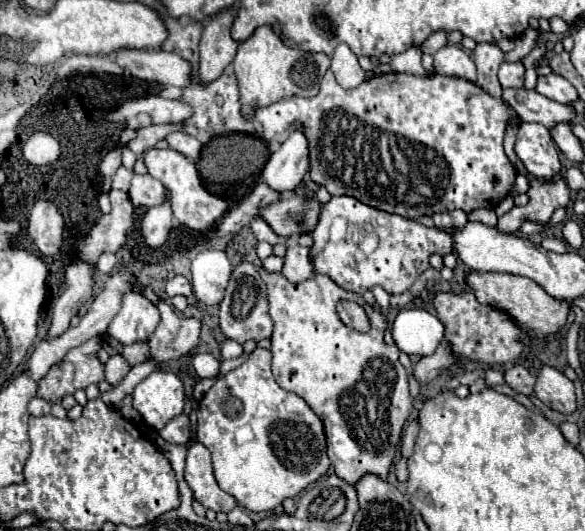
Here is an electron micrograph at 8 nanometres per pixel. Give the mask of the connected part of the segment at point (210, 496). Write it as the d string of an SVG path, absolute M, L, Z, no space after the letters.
M195 443L187 451L185 481L191 487L193 497L199 499L207 509L227 513L237 507L237 499L217 485L211 465L211 451L201 443Z

